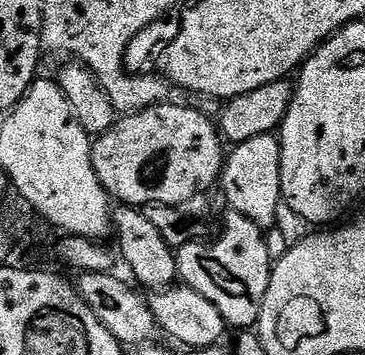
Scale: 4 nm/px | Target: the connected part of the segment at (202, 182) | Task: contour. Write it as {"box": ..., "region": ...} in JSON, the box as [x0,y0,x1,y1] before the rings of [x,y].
{"box":[92,102,226,206],"region":[[[165,102],[163,104],[156,104],[153,108],[144,108],[141,112],[125,115],[123,118],[117,119],[116,124],[109,132],[103,132],[101,136],[95,137],[92,145],[94,170],[98,174],[102,186],[107,190],[109,197],[111,197],[113,201],[119,202],[124,206],[143,206],[146,204],[178,204],[184,206],[192,202],[188,200],[194,199],[199,192],[206,191],[211,184],[215,185],[217,181],[219,181],[224,171],[226,144],[220,135],[217,121],[213,119],[213,117],[211,120],[210,117],[203,116],[196,108],[183,108],[180,104],[172,103],[173,102]]]}

